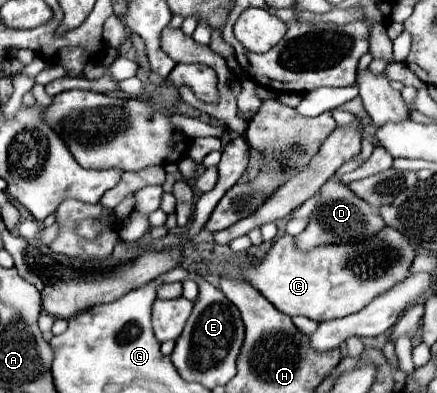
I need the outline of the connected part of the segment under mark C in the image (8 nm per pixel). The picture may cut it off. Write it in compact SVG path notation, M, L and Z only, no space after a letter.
M390 226L358 244L322 244L306 252L298 250L294 236L282 236L260 264L246 270L246 282L258 288L280 312L326 322L360 312L376 296L402 282L410 274L414 256L412 244Z

